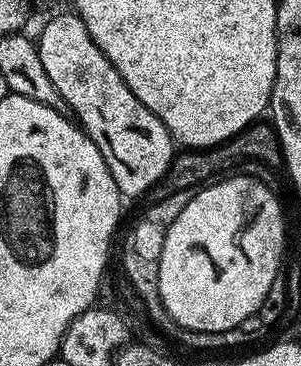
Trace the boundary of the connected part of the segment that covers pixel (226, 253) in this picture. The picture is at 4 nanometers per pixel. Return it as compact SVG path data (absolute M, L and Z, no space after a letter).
M251 175L221 179L196 190L175 220L167 223L159 293L167 319L183 331L221 333L242 328L246 319L258 316L273 277L281 273L283 211L278 197Z

